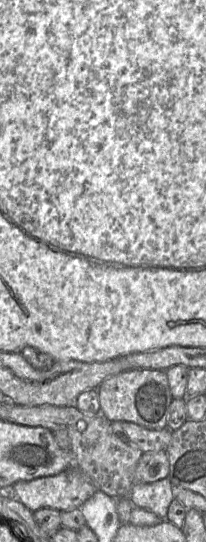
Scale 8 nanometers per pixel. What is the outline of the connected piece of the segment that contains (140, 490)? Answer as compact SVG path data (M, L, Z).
M164 478L152 483L134 485L129 498L134 507L143 508L166 520L170 503L174 496L172 483Z

